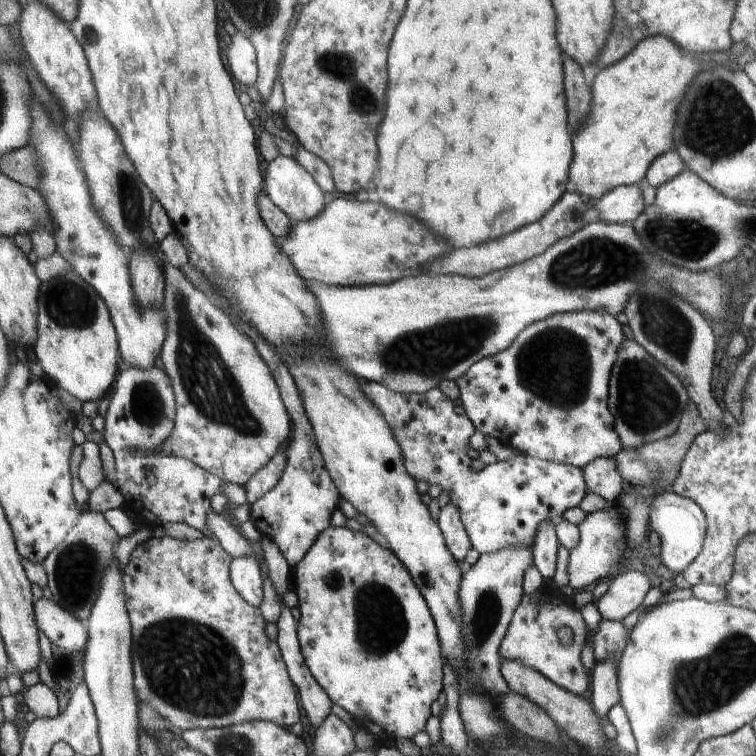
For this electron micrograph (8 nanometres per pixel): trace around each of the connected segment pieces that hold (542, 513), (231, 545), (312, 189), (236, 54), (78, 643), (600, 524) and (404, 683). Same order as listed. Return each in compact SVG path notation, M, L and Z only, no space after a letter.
M369 382L366 384L365 392L374 404L378 404L378 408L382 408L381 412L386 412L385 418L401 446L405 465L408 466L414 480L426 480L428 484L436 484L442 491L450 494L451 501L460 510L469 539L473 541L479 554L492 554L496 550L518 546L530 548L543 519L561 518L565 510L579 506L588 492L583 469L557 461L542 460L524 453L517 453L510 460L495 461L476 472L472 468L468 450L474 450L474 444L470 444L470 440L474 440L474 432L478 432L478 429L474 428L474 421L466 416L466 412L458 412L458 403L450 400L450 397L438 387L422 394L402 394L386 388L386 385Z
M210 512L208 530L212 531L216 540L221 541L221 544L225 547L226 552L230 553L231 557L254 556L258 560L258 564L261 564L262 572L264 574L267 572L267 567L262 561L262 556L259 554L257 547L244 538L238 527L227 520L223 514Z
M278 155L266 168L266 192L270 200L287 214L290 221L308 222L324 212L324 194L314 178L292 157Z
M237 32L234 38L231 38L232 44L226 49L228 56L228 66L234 72L234 78L242 84L252 86L258 78L256 51L252 42Z
M41 598L36 607L38 626L53 643L74 653L87 650L90 629L78 616L62 608L54 599Z
M615 506L600 510L600 512L586 514L577 527L579 530L578 546L569 550L567 568L568 584L574 590L586 588L599 580L618 574L617 569L622 560L622 548L624 548L624 522Z
M328 526L323 530L314 544L308 549L308 552L302 557L302 560L295 566L294 570L294 591L299 601L299 625L297 635L300 650L308 670L316 679L316 682L322 687L322 690L328 694L331 702L344 708L348 714L352 714L357 724L372 733L379 742L387 740L412 738L416 732L424 730L428 718L430 718L430 704L436 700L436 696L442 690L442 660L440 658L440 640L436 632L434 618L430 614L430 608L416 588L413 577L408 574L405 564L402 564L392 550L382 548L378 542L370 540L366 542L366 536L360 534L360 531L353 531L346 527Z

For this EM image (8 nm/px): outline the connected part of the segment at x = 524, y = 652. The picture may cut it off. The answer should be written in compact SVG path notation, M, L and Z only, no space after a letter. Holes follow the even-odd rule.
M542 583L534 594L522 595L518 608L513 612L513 620L509 623L508 634L501 643L501 658L517 660L528 668L535 668L554 684L576 695L582 695L590 688L588 672L580 661L588 636L586 622L573 599L558 592L557 587L554 588L552 584ZM560 628L572 629L574 637L570 646L564 646L560 642L556 634Z

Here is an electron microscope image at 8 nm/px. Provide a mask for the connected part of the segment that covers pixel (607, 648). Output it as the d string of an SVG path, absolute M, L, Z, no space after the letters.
M601 619L598 630L591 632L592 646L594 646L594 658L596 661L610 659L614 656L620 660L622 651L629 643L632 635L631 629L626 628L622 621L609 621Z

